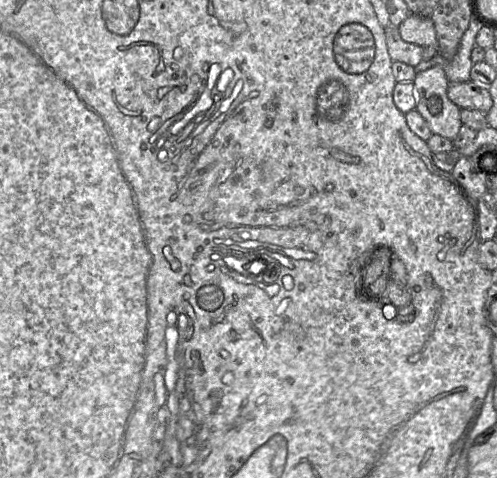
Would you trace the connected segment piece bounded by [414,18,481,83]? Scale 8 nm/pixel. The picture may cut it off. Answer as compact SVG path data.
M470 18L469 26L464 32L457 53L451 60L446 60L437 53L429 60L422 60L414 67L416 72L427 70L435 65L442 66L450 83L467 82L470 80L470 70L473 65L471 51L476 45L475 40L481 26Z

